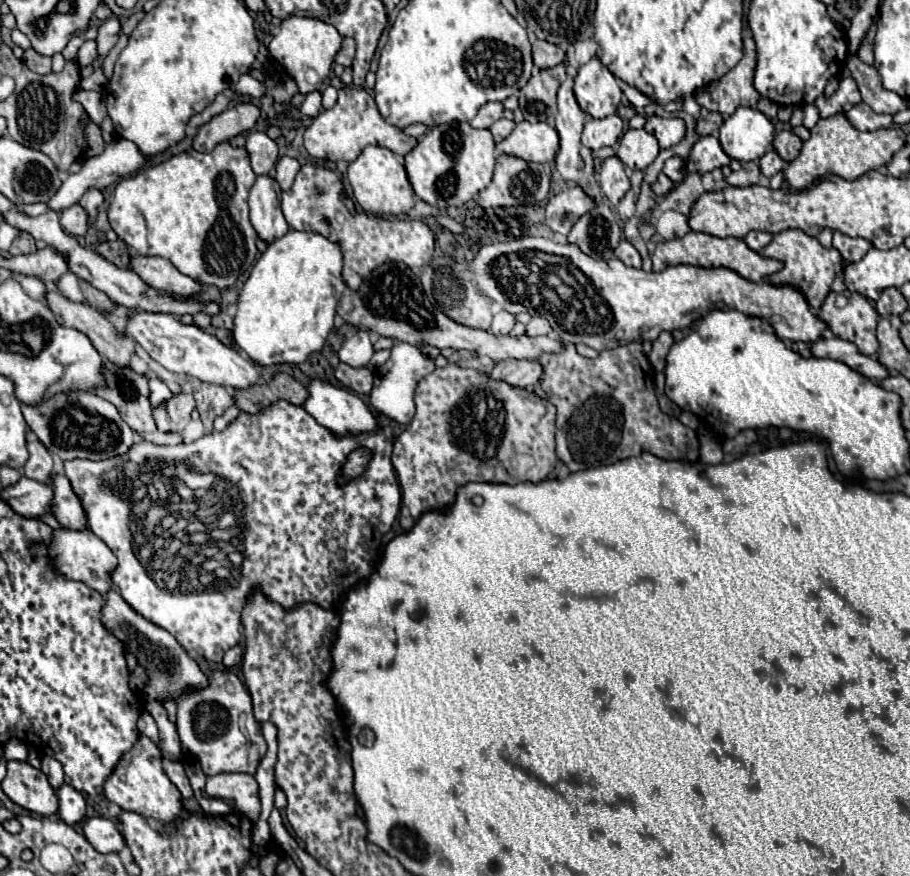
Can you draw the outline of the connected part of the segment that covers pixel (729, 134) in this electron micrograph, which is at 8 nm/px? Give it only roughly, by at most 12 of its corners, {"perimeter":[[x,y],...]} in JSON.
{"perimeter":[[752,107],[720,127],[720,145],[736,161],[758,161],[774,125]]}

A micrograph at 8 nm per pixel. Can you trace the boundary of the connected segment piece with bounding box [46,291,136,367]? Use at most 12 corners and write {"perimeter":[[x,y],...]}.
{"perimeter":[[48,293],[56,321],[92,341],[102,357],[130,367],[136,343],[96,309]]}

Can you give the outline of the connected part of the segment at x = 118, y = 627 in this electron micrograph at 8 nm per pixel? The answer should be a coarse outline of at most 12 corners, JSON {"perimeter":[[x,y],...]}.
{"perimeter":[[116,589],[102,619],[146,667],[148,699],[178,699],[208,677]]}

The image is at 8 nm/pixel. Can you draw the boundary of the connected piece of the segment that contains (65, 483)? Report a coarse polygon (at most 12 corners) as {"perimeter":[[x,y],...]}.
{"perimeter":[[54,475],[54,517],[88,529],[84,507],[66,475]]}

